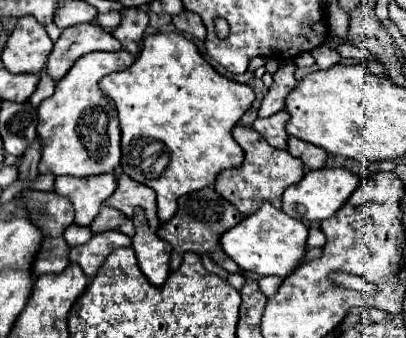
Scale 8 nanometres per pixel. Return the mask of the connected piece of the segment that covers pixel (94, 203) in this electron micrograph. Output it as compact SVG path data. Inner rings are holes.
M117 173L111 175L95 175L89 179L73 179L73 177L57 177L55 193L67 197L75 207L75 223L89 225L97 215L103 201L115 191Z

